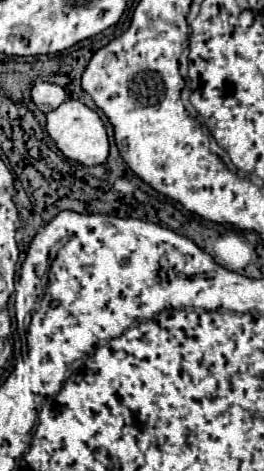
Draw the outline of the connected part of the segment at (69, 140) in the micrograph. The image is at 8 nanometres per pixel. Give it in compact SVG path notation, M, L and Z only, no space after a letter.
M65 100L65 104L61 104L59 108L55 108L53 112L47 112L47 132L51 136L51 140L57 144L57 148L69 158L75 160L79 164L85 166L97 166L103 164L107 160L109 154L109 140L107 140L107 130L101 122L101 118L89 110L83 102L79 100Z

